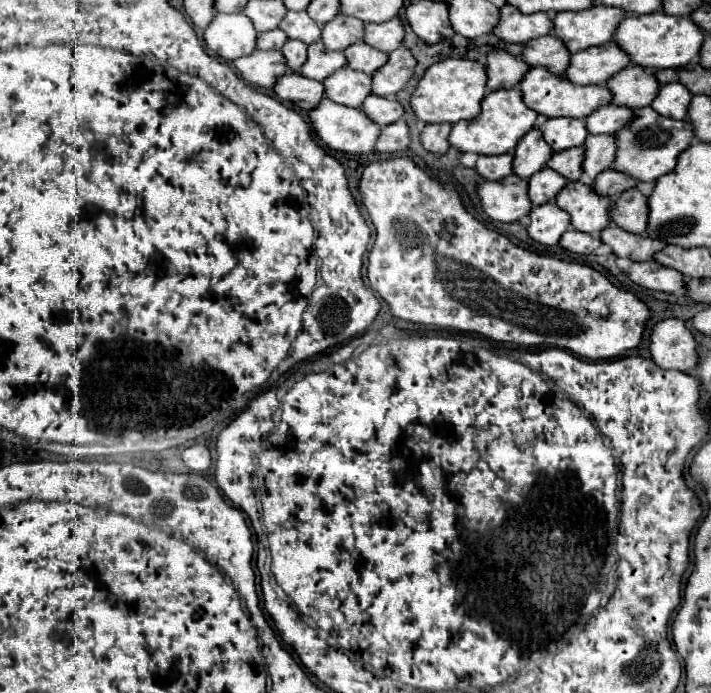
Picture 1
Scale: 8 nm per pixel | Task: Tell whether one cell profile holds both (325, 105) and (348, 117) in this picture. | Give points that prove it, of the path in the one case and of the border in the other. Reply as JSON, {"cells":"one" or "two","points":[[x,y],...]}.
{"cells":"one","points":[[338,111]]}

